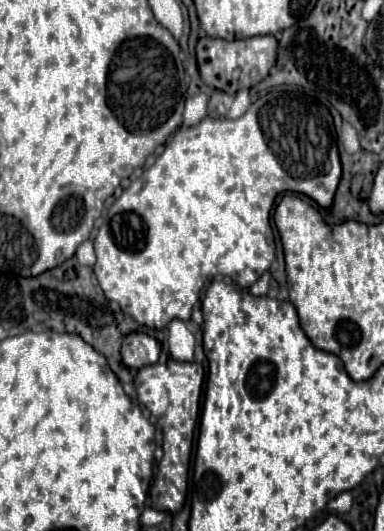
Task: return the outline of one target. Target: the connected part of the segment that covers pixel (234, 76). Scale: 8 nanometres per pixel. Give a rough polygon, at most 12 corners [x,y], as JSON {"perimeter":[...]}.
{"perimeter":[[204,36],[196,60],[204,84],[236,94],[268,76],[276,38]]}

